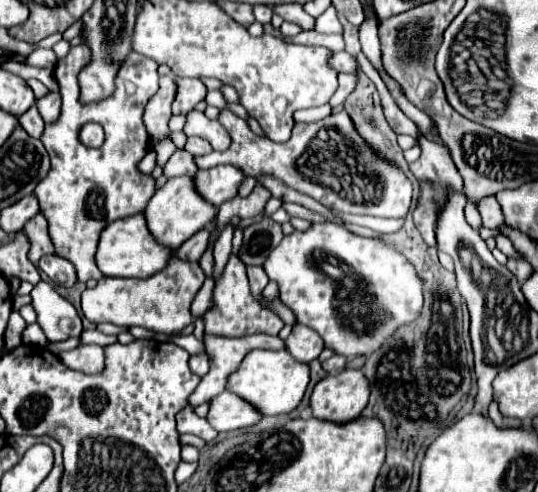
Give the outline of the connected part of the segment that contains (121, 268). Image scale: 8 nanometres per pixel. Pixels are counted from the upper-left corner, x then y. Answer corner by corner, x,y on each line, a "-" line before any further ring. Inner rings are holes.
135,214
131,218
119,218
119,222
111,222
107,230
99,236
99,246
95,252
95,264
103,276
113,278
149,278
159,272
171,256
169,248
163,248
153,240
145,226
143,214

